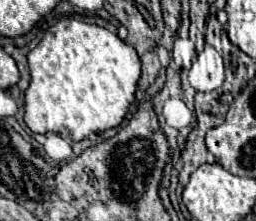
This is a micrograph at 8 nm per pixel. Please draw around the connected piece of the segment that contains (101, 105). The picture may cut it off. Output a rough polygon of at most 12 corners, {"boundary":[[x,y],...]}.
{"boundary":[[59,19],[29,53],[25,123],[81,141],[117,127],[137,51]]}

